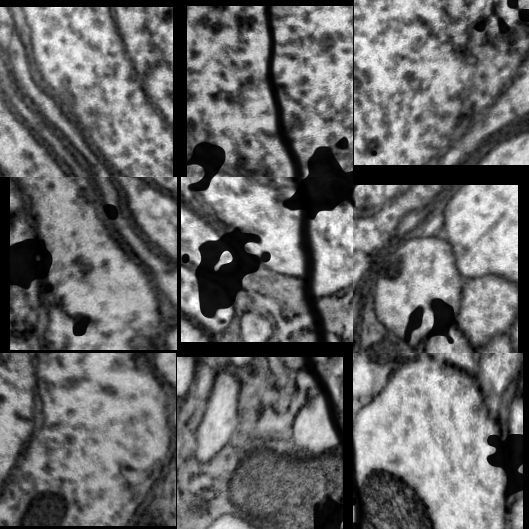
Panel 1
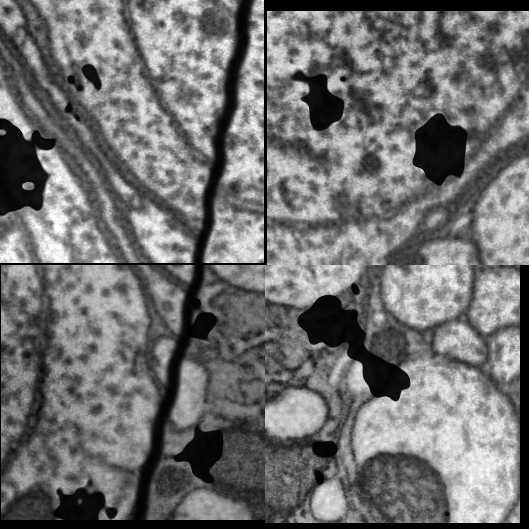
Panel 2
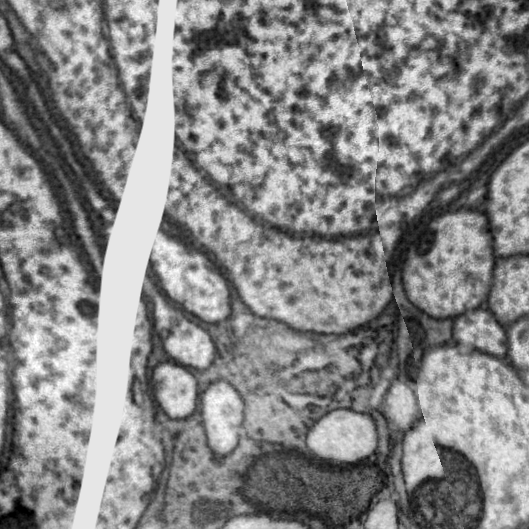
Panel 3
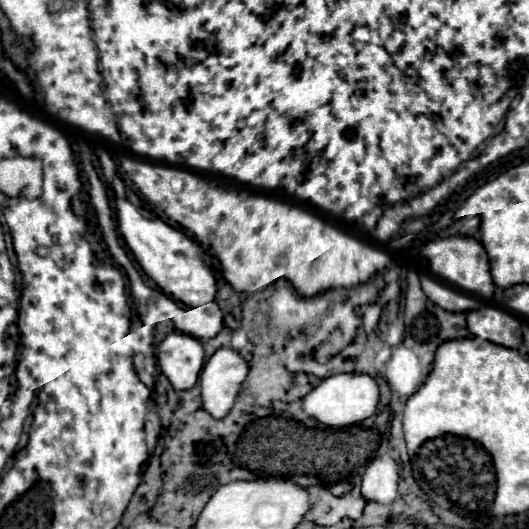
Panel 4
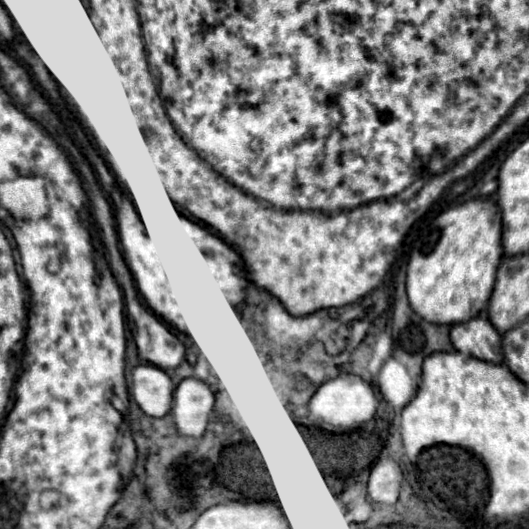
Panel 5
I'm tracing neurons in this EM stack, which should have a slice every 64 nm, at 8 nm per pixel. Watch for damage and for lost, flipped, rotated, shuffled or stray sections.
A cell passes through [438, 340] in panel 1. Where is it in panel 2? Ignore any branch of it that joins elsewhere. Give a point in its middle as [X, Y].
[459, 340]

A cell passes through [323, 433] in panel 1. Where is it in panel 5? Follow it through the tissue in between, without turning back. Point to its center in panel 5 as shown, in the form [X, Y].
[346, 401]

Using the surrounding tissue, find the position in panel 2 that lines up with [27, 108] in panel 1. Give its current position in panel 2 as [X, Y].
[36, 108]

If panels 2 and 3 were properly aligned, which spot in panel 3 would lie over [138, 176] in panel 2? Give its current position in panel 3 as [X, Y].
[107, 189]

